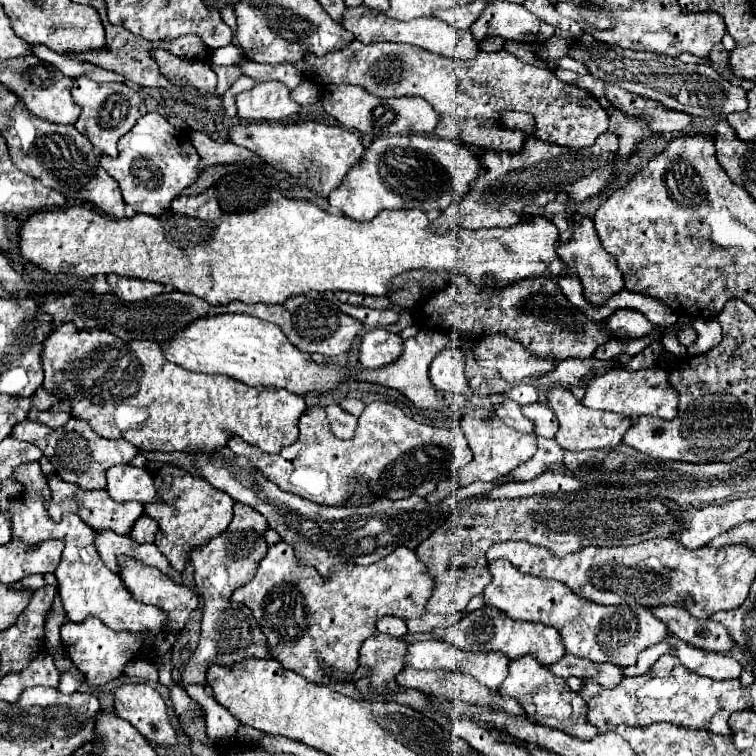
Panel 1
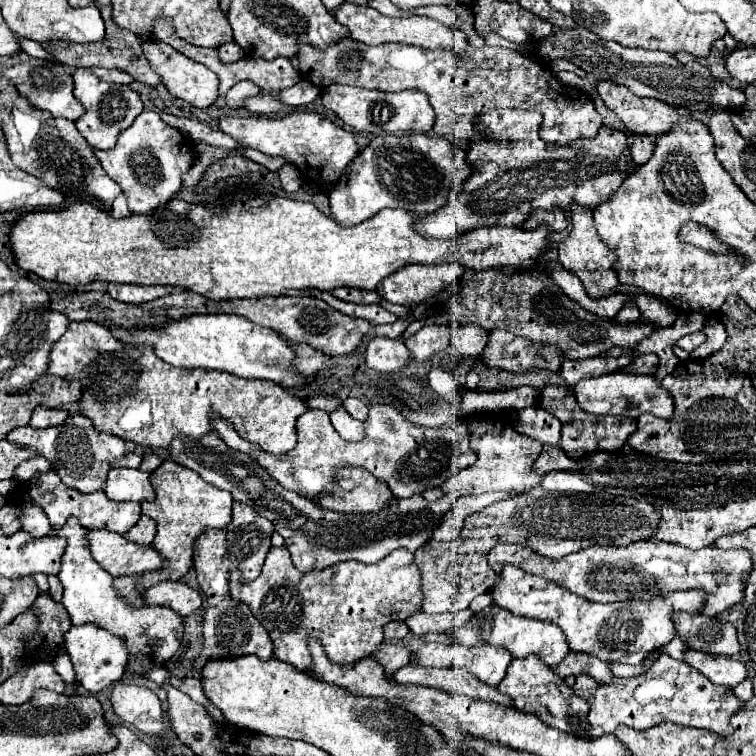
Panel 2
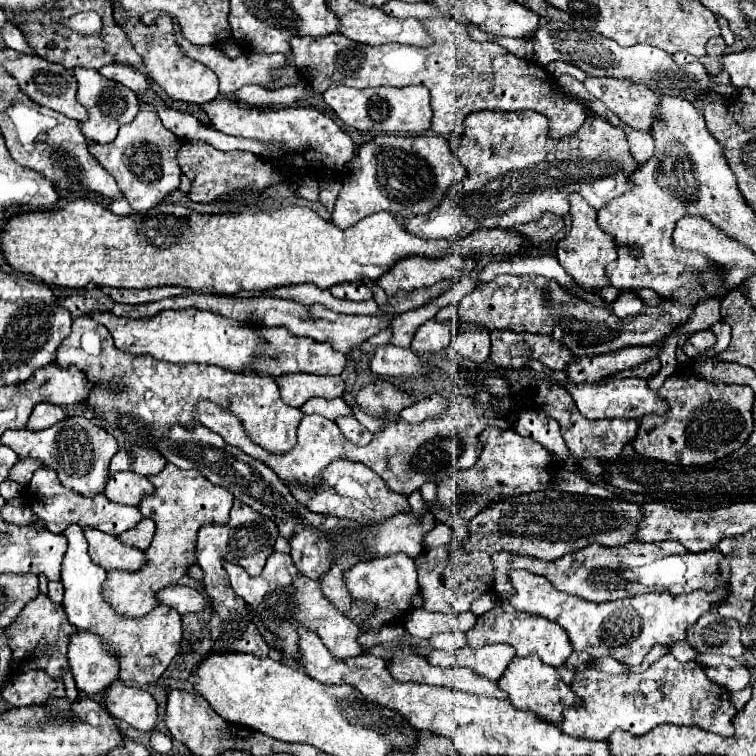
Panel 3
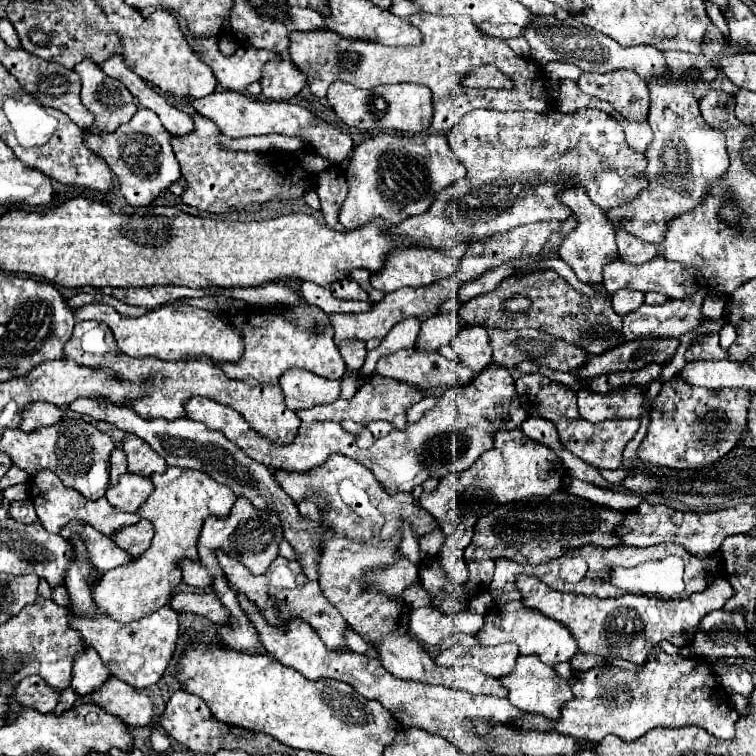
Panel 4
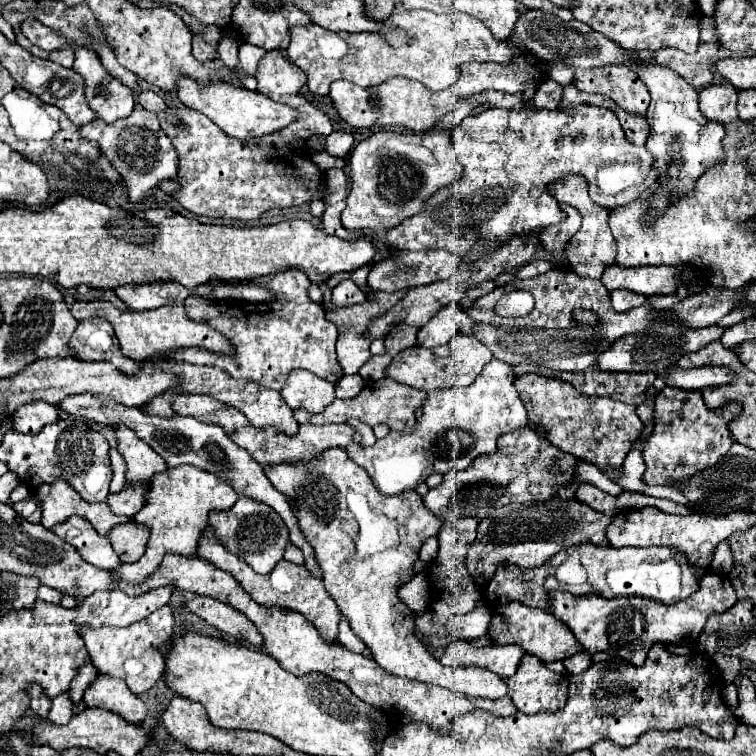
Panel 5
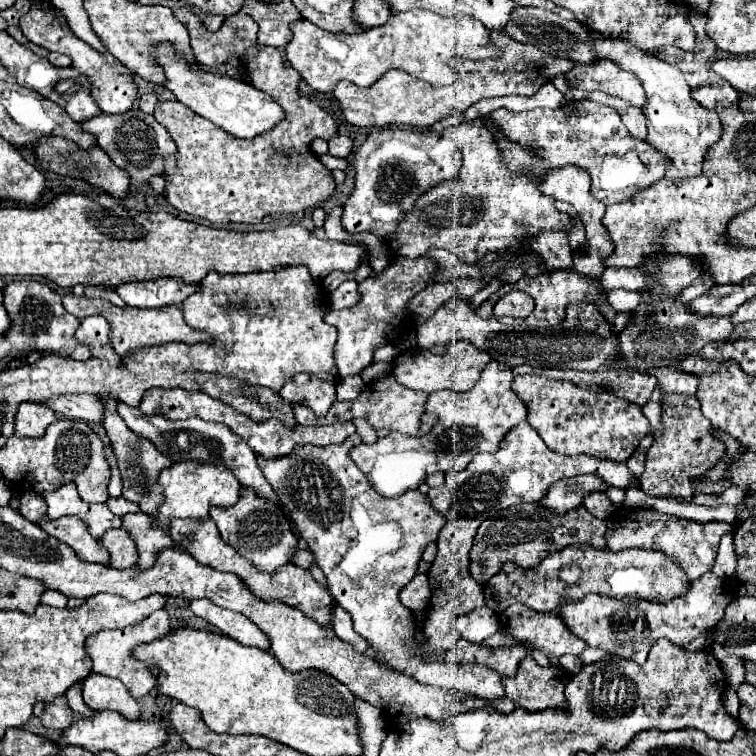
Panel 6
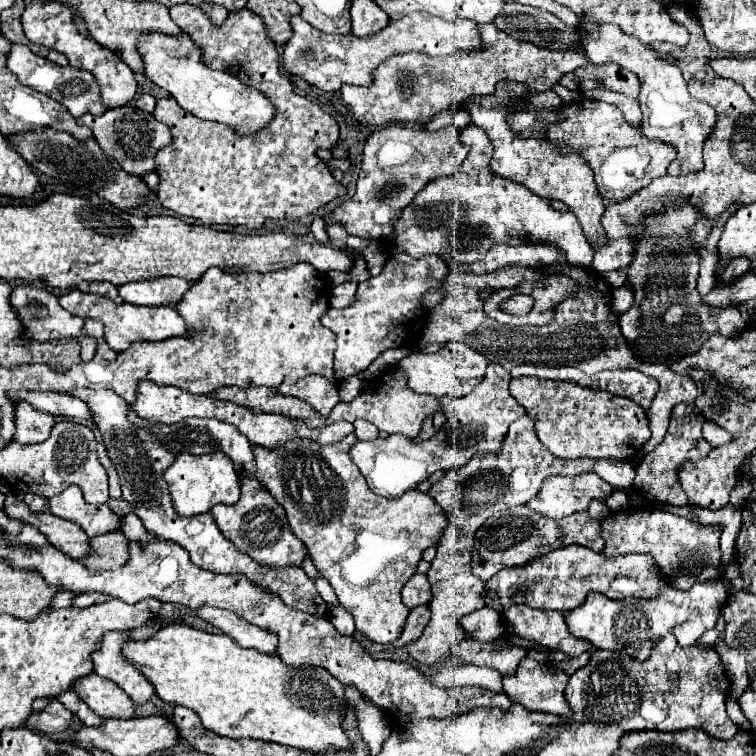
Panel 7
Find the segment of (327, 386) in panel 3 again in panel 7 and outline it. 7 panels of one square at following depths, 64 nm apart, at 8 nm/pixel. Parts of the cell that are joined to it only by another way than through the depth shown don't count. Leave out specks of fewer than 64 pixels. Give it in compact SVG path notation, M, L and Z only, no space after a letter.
M308 376L298 382L282 382L278 390L284 396L294 396L308 402L322 416L328 416L330 410L340 402L338 382L324 376Z

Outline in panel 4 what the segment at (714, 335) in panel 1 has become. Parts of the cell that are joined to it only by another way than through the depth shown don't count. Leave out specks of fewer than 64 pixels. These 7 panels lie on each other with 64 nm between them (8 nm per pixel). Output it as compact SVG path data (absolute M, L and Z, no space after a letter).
M726 324L718 334L720 334L720 346L722 348L730 348L734 344L736 336L738 336L738 328L732 326L732 324Z

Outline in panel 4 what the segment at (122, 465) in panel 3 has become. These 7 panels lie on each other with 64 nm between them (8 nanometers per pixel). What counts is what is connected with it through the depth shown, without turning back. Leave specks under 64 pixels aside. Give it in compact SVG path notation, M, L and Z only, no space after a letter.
M116 446L112 450L112 456L110 456L110 464L112 464L112 472L110 472L110 484L116 484L116 480L120 480L122 474L126 474L126 458L124 458L124 452L120 450L120 446Z

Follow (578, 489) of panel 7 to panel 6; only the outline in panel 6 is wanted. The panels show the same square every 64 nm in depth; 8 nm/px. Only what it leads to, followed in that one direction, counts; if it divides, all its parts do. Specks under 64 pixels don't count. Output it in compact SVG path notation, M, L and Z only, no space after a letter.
M592 474L574 476L574 478L558 480L556 484L552 484L552 488L548 488L546 496L538 500L538 504L556 516L564 516L568 510L582 506L584 496L592 492L606 492L606 488L608 484L604 484L600 476L592 476Z

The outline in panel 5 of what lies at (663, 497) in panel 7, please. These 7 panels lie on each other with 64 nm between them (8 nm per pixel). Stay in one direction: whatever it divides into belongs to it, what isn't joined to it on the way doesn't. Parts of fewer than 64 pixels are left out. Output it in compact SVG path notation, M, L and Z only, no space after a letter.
M666 386L656 398L656 424L644 448L644 482L648 486L668 486L672 482L688 480L690 476L714 466L732 446L732 438L726 424L738 412L740 404L730 402L720 410L720 414L714 414L704 406L700 392L686 392Z

